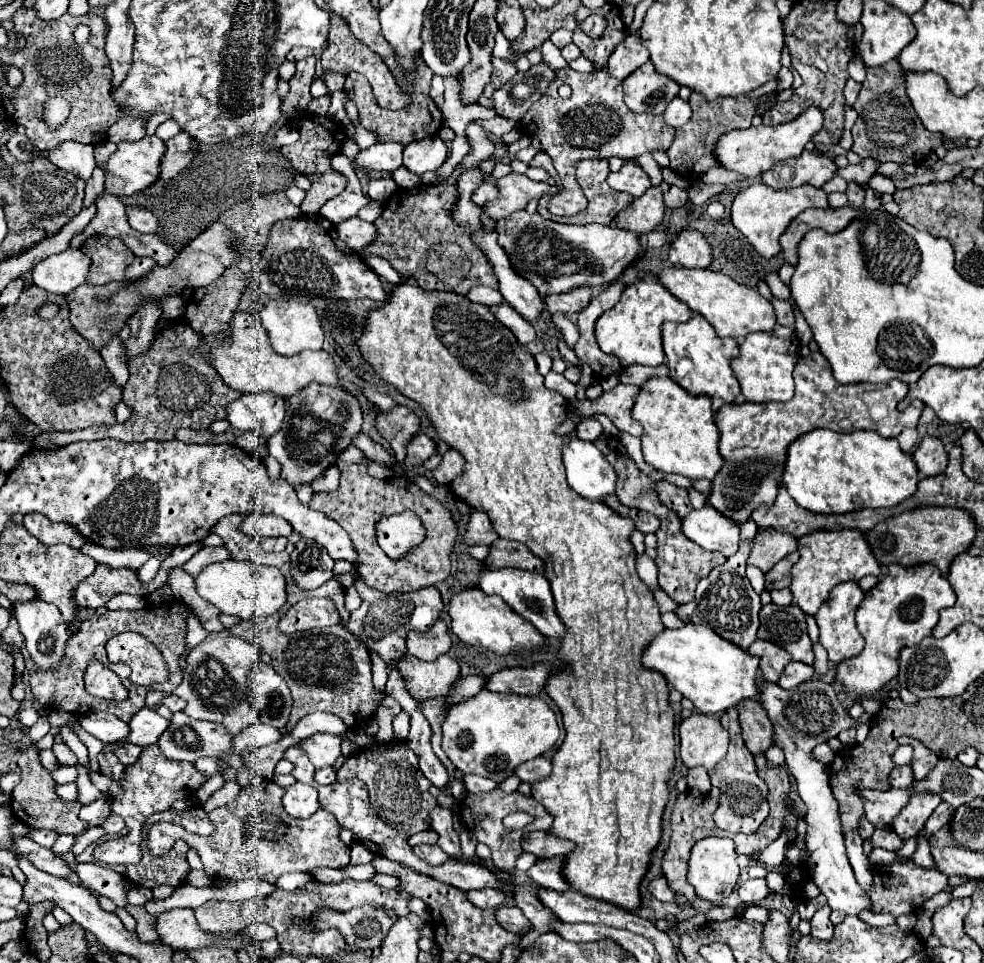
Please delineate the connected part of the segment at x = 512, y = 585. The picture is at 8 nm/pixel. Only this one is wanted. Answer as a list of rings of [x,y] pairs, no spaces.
[[[483,569],[479,575],[479,589],[487,595],[499,595],[503,601],[509,603],[509,607],[519,613],[523,619],[527,619],[539,633],[547,637],[561,637],[565,633],[565,627],[561,619],[557,619],[555,613],[555,601],[551,595],[551,587],[543,573],[529,573],[519,569]]]

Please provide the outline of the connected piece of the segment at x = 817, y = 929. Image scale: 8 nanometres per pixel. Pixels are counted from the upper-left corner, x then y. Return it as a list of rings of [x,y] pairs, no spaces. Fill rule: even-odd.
[[[825,905],[825,907],[819,907],[811,919],[811,937],[815,939],[831,939],[833,935],[833,923],[829,921],[829,913],[831,909]]]

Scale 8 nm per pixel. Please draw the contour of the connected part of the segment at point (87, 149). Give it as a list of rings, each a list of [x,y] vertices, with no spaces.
[[[65,141],[63,145],[55,147],[49,151],[51,163],[57,167],[71,171],[73,175],[79,175],[79,179],[87,181],[97,167],[95,157],[93,157],[93,145],[83,145],[77,141]]]

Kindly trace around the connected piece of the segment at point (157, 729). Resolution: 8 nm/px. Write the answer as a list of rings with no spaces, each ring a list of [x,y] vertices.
[[[143,707],[139,713],[133,715],[133,719],[127,723],[129,725],[129,735],[119,741],[119,743],[111,743],[107,745],[109,751],[115,751],[119,749],[121,745],[125,743],[133,743],[133,745],[141,745],[141,747],[147,747],[147,745],[153,745],[159,741],[159,735],[161,731],[167,729],[167,719],[163,719],[159,713]]]

